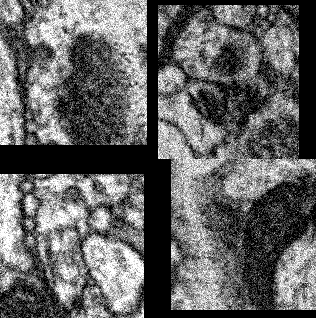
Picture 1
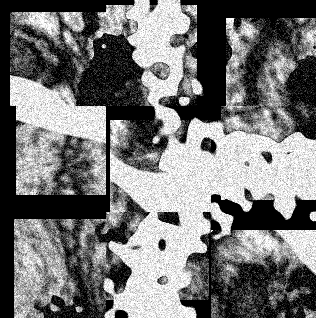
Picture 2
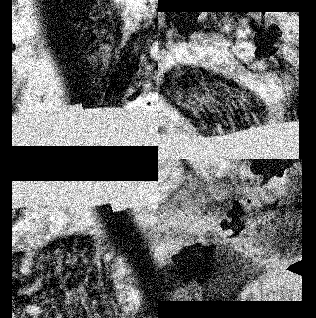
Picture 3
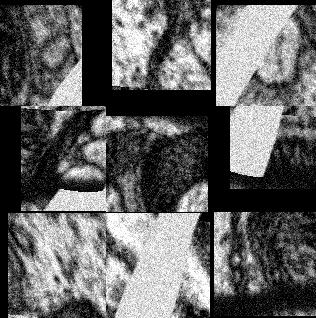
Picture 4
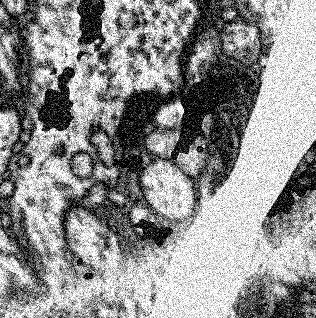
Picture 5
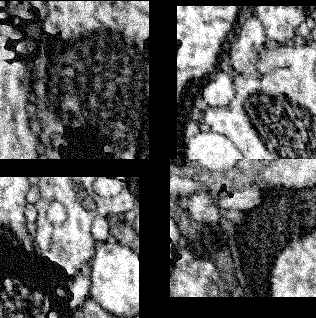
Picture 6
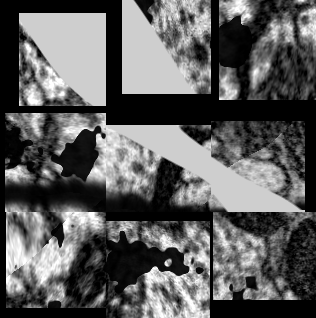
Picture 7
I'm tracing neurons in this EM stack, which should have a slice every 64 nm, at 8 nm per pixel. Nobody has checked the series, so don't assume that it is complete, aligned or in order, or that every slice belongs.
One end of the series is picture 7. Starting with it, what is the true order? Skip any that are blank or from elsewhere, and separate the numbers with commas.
7, 5, 2, 1, 4, 6, 3

